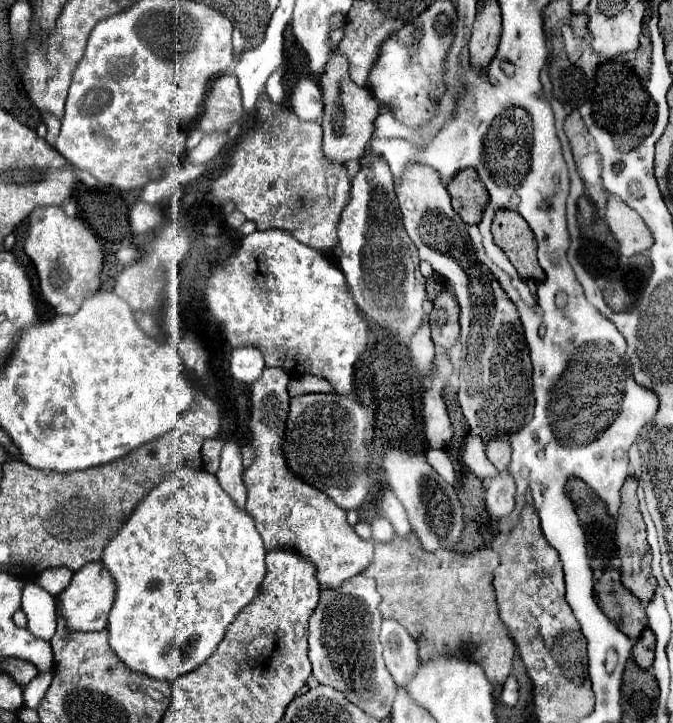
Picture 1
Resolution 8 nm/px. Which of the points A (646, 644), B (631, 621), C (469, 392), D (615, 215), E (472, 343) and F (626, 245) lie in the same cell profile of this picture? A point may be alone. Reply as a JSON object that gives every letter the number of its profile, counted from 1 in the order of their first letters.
{"A":1,"B":2,"C":3,"D":4,"E":3,"F":4}

